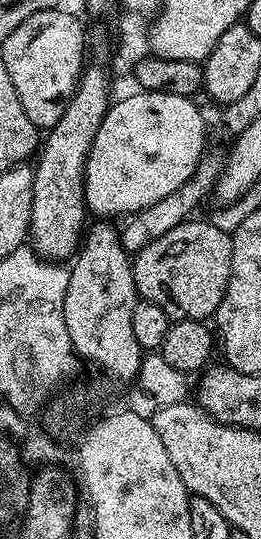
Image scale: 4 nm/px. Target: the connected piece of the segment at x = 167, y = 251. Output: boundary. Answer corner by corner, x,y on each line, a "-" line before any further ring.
200,218
173,226
157,242
149,242
134,253
131,269
140,300
148,300
176,320
202,320
214,317
231,277
231,237
214,222

